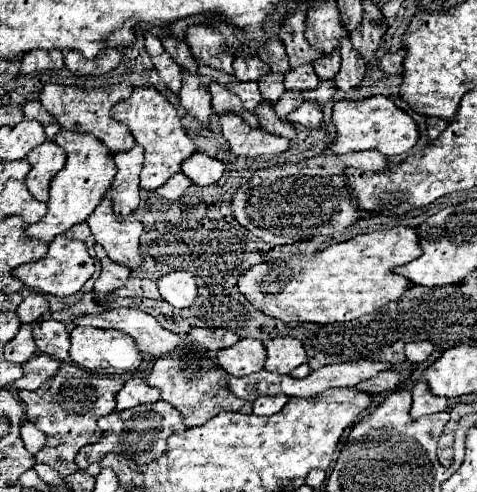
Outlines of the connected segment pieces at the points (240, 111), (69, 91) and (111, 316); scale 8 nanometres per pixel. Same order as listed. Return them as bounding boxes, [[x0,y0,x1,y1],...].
[[209,81,259,127],[41,83,135,155],[75,307,185,357]]

